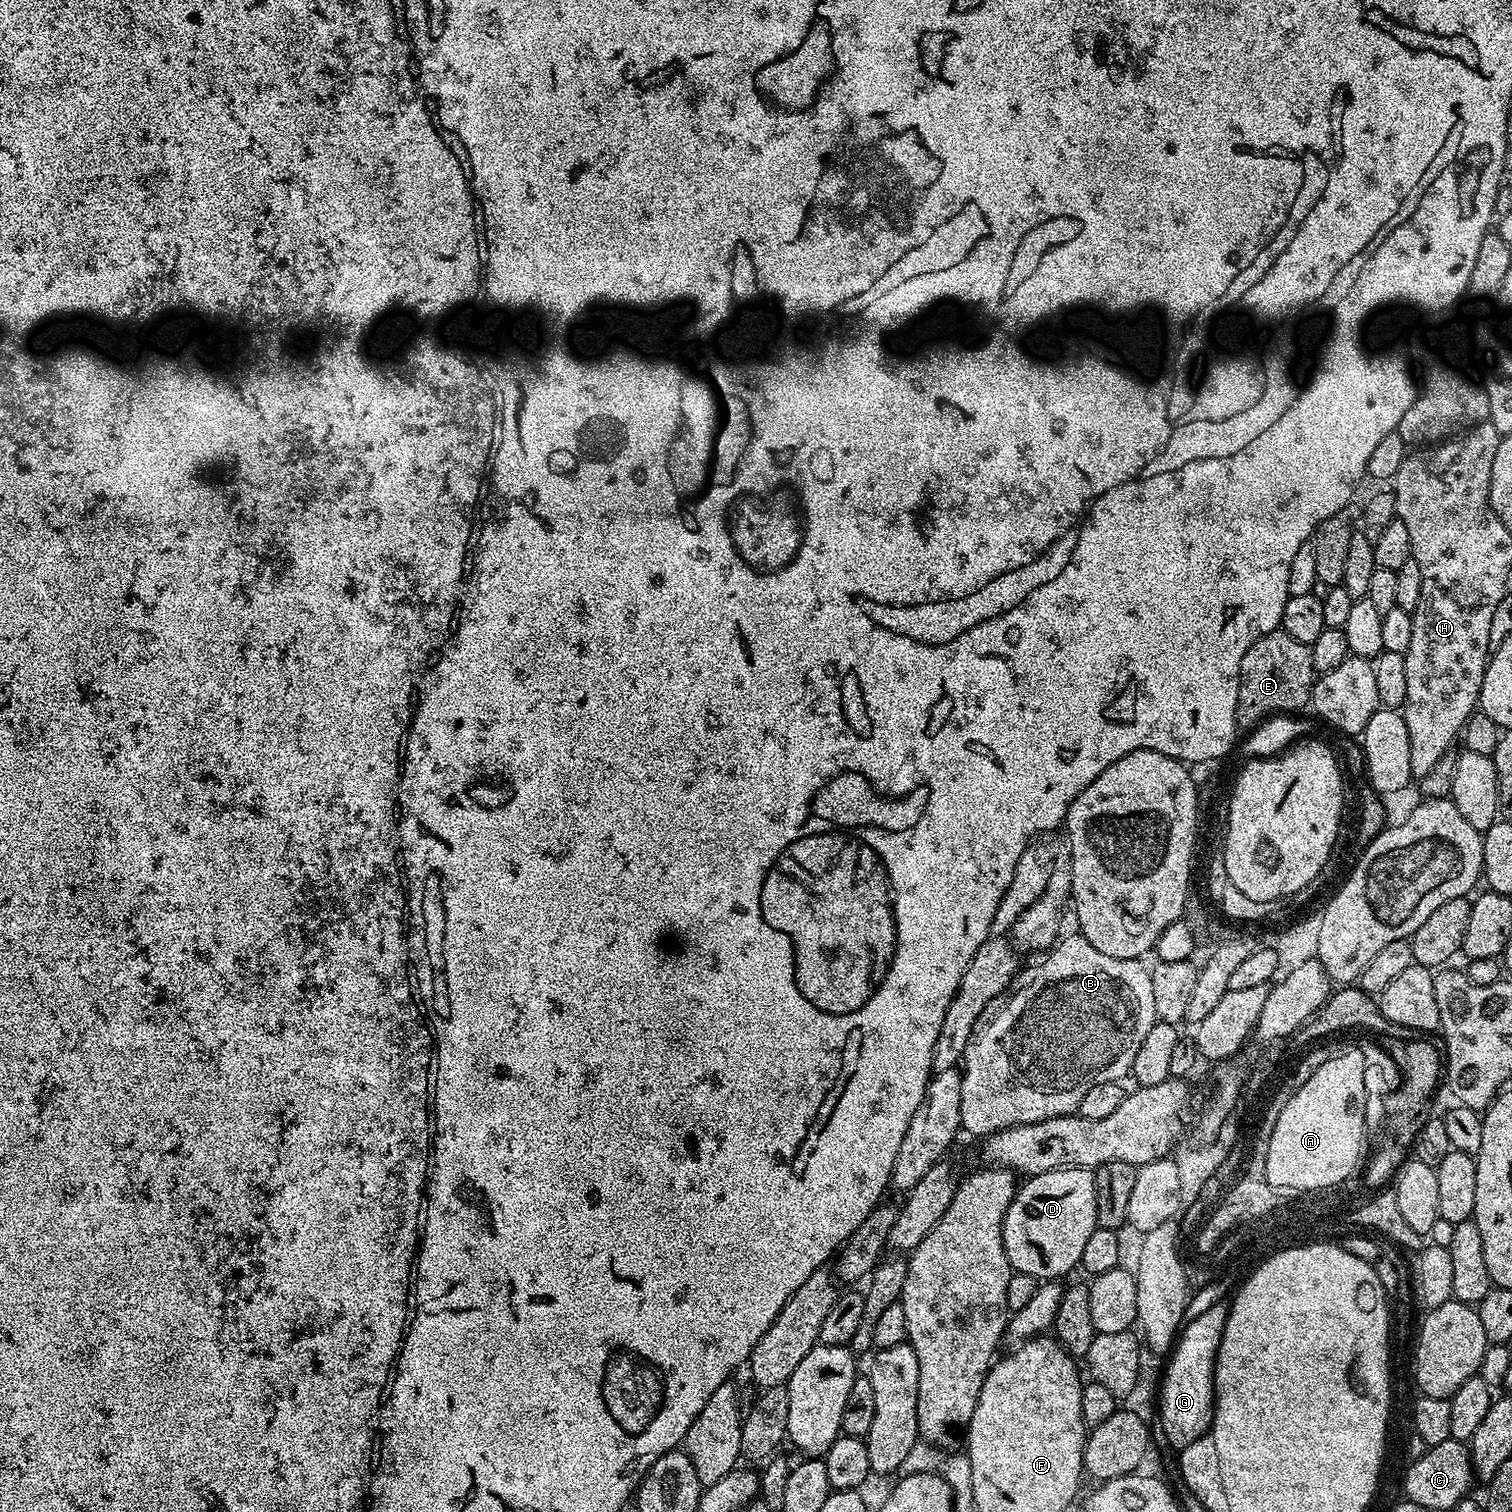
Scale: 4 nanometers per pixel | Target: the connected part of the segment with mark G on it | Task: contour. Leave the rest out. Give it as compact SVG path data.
M1223 1299L1203 1311L1198 1318L1187 1321L1180 1328L1167 1357L1164 1384L1162 1380L1158 1388L1158 1407L1164 1440L1173 1450L1190 1447L1212 1427L1212 1409L1216 1399L1216 1355L1226 1330L1229 1307L1229 1301Z

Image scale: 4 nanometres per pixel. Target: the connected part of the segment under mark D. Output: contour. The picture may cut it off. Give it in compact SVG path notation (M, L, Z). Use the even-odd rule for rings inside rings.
M1055 1168L1037 1176L1029 1176L1017 1187L1016 1197L1010 1202L1002 1222L1002 1246L1013 1272L1030 1274L1040 1282L1052 1282L1057 1278L1064 1278L1060 1276L1079 1265L1082 1249L1095 1228L1093 1173L1086 1168Z

